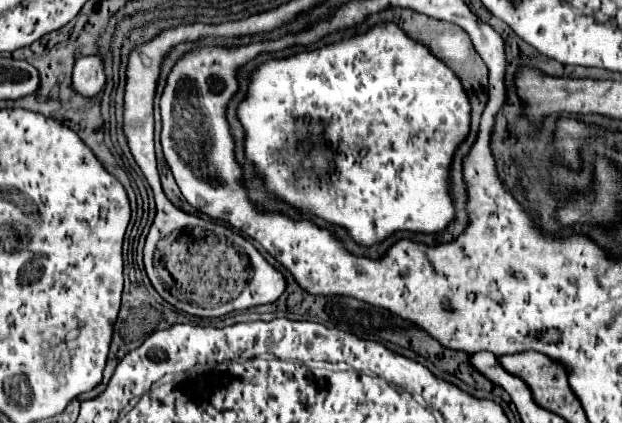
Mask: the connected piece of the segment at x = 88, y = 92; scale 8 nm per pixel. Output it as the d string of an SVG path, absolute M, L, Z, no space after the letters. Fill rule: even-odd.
M85 56L75 62L73 68L73 92L85 98L97 96L105 86L103 64L97 56Z

